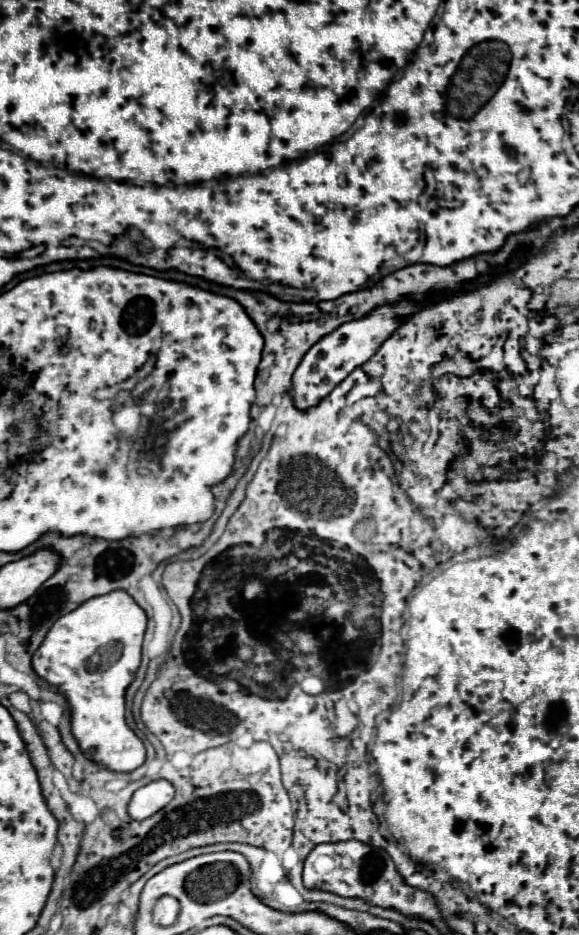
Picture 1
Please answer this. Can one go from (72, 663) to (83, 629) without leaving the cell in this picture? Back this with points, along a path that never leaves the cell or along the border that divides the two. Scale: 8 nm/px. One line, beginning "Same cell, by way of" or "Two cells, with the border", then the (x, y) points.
Same cell, by way of (73, 637)

